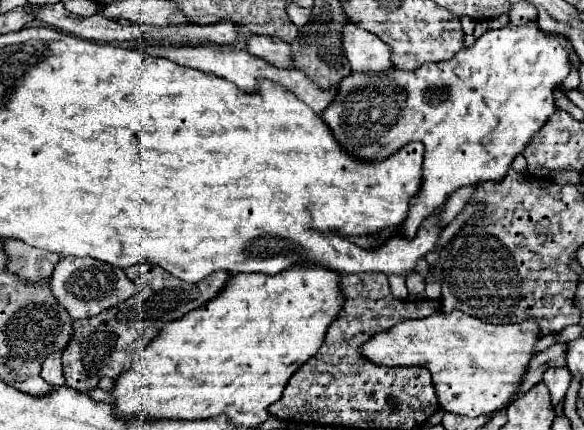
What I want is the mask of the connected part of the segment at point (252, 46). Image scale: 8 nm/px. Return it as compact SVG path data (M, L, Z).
M262 35L246 37L246 47L250 55L264 59L266 63L282 69L290 69L290 45L280 39L266 39Z

